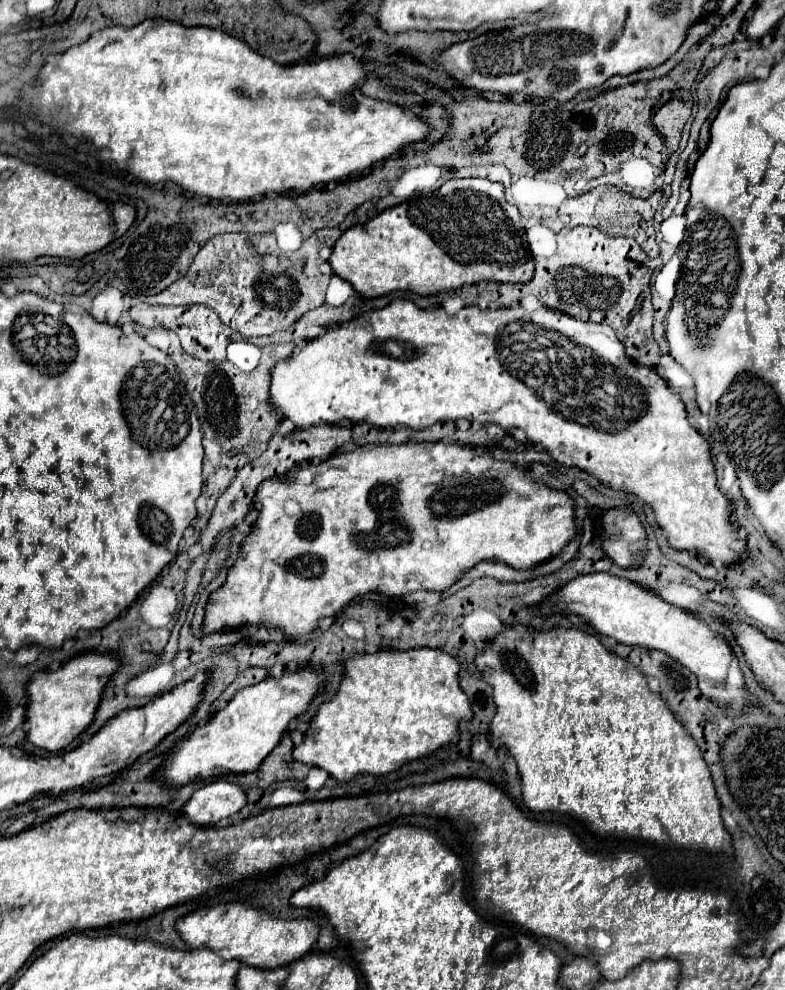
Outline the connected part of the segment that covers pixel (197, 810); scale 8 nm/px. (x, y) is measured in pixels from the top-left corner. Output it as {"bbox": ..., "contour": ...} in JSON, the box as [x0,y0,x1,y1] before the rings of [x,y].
{"bbox":[183,780,245,826],"contour":[[[215,780],[211,784],[205,784],[191,796],[191,800],[183,806],[183,816],[197,826],[207,826],[215,824],[221,818],[233,816],[243,806],[245,806],[243,788],[225,780]]]}

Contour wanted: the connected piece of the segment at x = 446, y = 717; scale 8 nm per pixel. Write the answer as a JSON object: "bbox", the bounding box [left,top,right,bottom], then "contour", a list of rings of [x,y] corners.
{"bbox":[293,646,473,780],"contour":[[[419,646],[419,648],[409,648],[409,650],[377,650],[375,654],[355,654],[355,656],[345,656],[343,658],[343,678],[339,682],[339,690],[335,692],[335,696],[325,702],[325,704],[319,704],[313,720],[309,722],[309,728],[305,732],[305,738],[303,742],[293,750],[293,758],[299,760],[299,762],[305,762],[309,766],[319,766],[323,770],[327,770],[335,780],[351,780],[355,774],[389,774],[393,770],[397,770],[399,766],[403,766],[407,760],[415,760],[415,758],[421,758],[421,756],[427,756],[431,752],[435,752],[437,748],[443,748],[451,742],[457,742],[459,740],[459,732],[457,732],[457,722],[461,718],[471,718],[473,712],[471,712],[471,706],[469,706],[469,700],[467,700],[467,694],[459,688],[457,684],[457,672],[459,672],[459,664],[457,660],[439,650],[439,648],[427,648],[427,646]]]}

